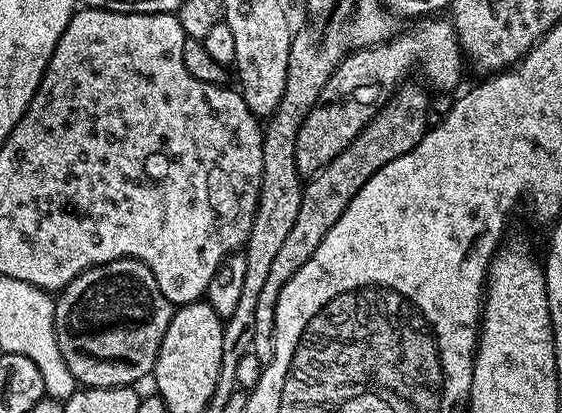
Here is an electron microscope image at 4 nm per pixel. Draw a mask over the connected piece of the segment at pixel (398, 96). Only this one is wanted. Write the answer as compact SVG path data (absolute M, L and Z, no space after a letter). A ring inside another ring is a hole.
M409 84L399 87L392 99L372 118L372 122L368 122L365 130L339 156L332 158L328 166L321 168L315 176L309 177L308 183L303 187L300 214L296 214L292 231L288 234L288 238L284 238L284 246L280 246L280 251L276 253L268 278L260 289L260 299L256 302L256 338L252 350L262 365L272 362L274 311L280 290L284 290L288 278L292 278L292 274L296 274L296 270L300 270L300 266L304 266L304 262L312 258L316 246L320 246L324 234L328 234L328 230L336 226L336 218L344 214L348 202L352 202L360 186L364 186L364 182L368 182L368 178L372 178L376 170L388 166L388 162L411 152L425 134L428 127L427 89Z

